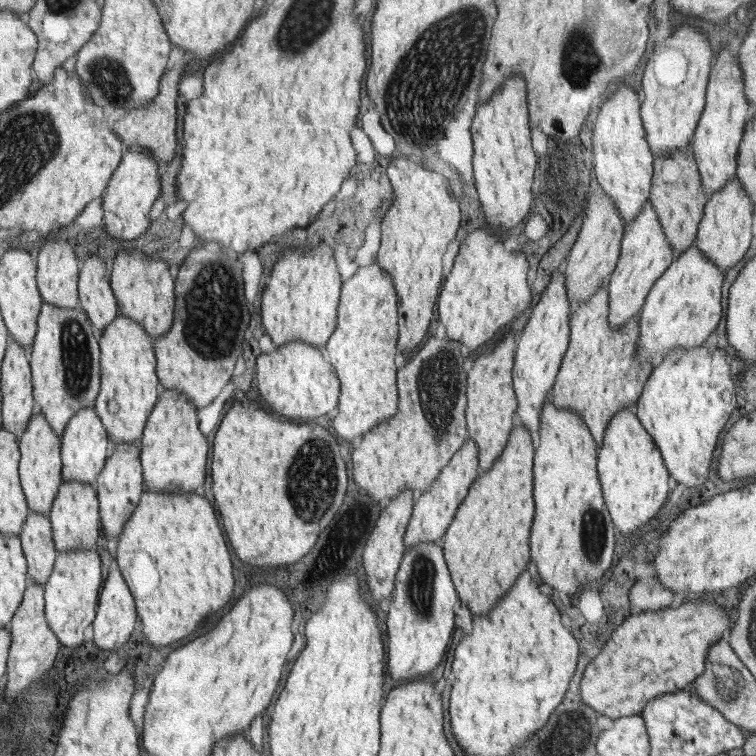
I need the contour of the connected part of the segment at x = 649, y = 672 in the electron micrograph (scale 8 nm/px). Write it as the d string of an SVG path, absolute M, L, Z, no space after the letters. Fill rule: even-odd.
M693 600L683 602L677 608L666 606L658 610L642 611L628 615L611 632L609 639L601 648L600 654L588 662L580 683L580 694L584 702L601 715L618 719L640 715L653 698L662 694L682 691L704 673L704 662L709 648L723 636L730 635L735 621L724 606L714 601Z

